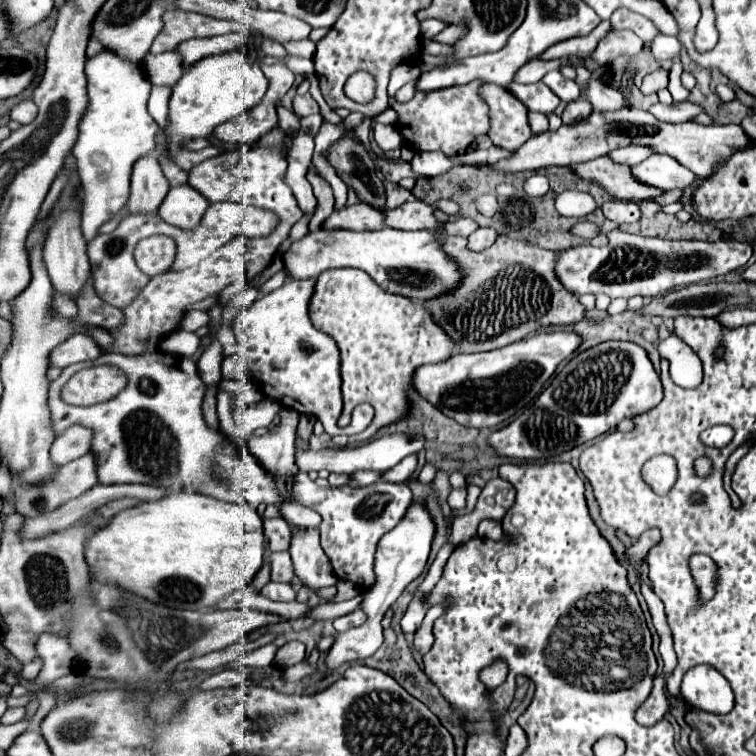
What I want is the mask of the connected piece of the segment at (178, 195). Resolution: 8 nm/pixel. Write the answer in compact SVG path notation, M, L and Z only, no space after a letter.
M191 185L173 187L159 207L159 217L179 229L195 229L203 219L209 201L201 197Z

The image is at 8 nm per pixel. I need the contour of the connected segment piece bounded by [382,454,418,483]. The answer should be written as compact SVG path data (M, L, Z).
M416 454L408 455L400 463L385 472L382 478L390 482L403 483L414 472L417 462Z

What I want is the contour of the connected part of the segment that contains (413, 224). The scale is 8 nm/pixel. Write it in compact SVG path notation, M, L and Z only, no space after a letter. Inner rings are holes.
M423 201L405 203L397 209L389 210L389 227L395 229L439 229L437 219L431 215L431 205Z

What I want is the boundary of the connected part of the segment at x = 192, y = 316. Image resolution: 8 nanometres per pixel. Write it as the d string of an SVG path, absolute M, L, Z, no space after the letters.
M193 309L193 311L189 311L189 313L183 315L181 323L177 325L177 331L197 331L199 327L203 327L207 323L209 323L209 313Z

